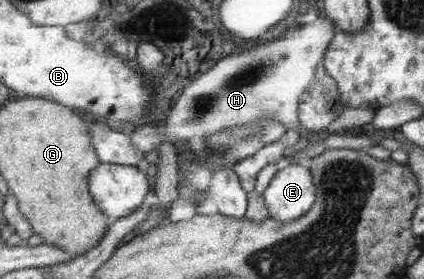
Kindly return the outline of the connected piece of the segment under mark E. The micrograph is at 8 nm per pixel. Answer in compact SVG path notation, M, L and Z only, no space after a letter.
M283 164L281 171L274 177L270 186L263 192L269 216L289 223L302 218L317 202L317 185L308 164Z

